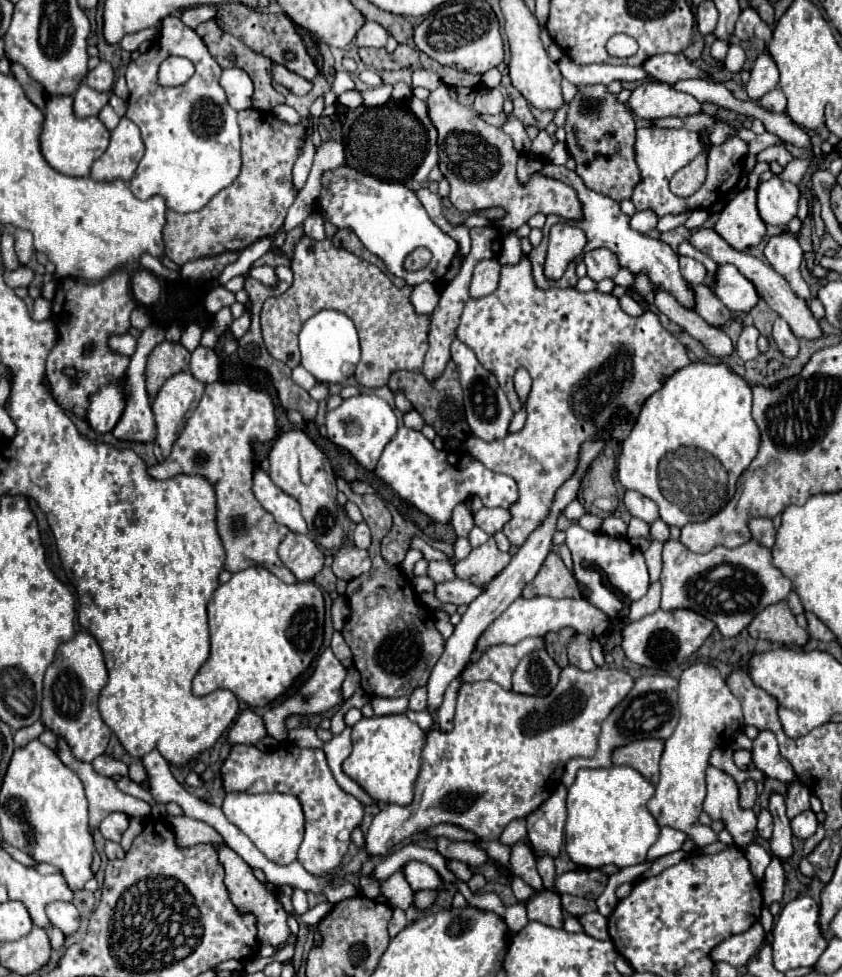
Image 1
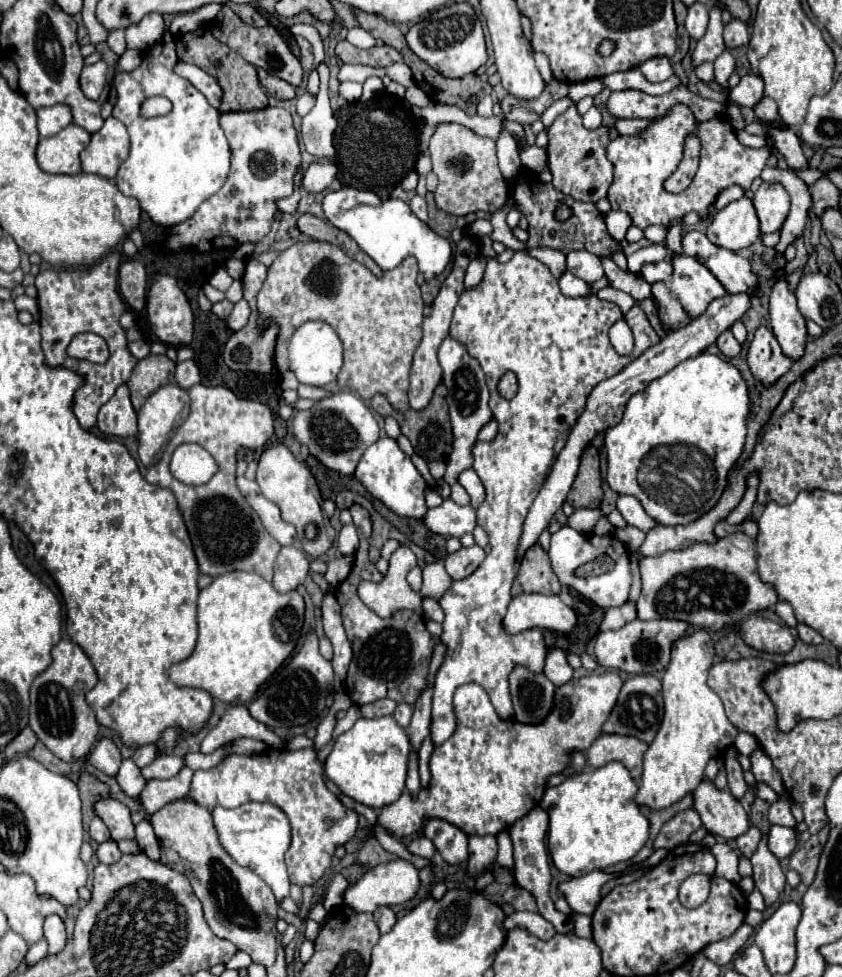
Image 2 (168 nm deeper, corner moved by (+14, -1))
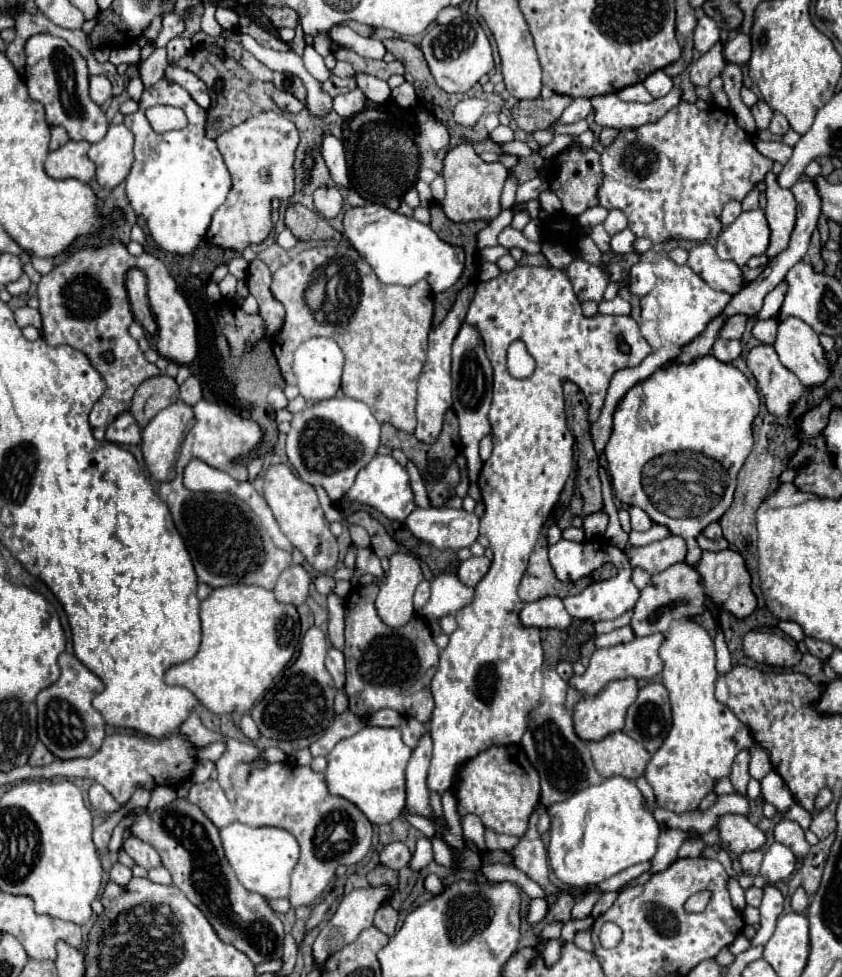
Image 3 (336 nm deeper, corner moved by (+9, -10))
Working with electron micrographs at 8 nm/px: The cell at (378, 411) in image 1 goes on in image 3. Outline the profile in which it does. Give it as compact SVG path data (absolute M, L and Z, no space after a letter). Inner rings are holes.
M341 386L333 398L315 402L307 410L295 414L287 434L287 456L291 466L307 484L321 484L333 502L347 494L357 472L375 458L377 448L379 422L367 404L345 396Z

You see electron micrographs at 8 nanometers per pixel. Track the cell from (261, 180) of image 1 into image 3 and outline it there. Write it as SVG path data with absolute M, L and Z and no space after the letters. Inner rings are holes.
M271 110L265 112L257 112L255 116L251 116L249 120L245 120L243 124L231 128L229 132L223 132L217 138L217 146L225 158L225 164L231 172L233 178L233 188L227 196L227 202L223 206L219 206L213 214L211 226L205 234L205 240L209 244L215 244L219 248L231 248L231 250L239 250L243 252L247 246L251 244L261 244L271 232L273 232L273 220L271 220L271 202L277 200L285 200L289 202L295 194L295 150L299 144L299 132L297 126L287 120L281 114L275 114Z

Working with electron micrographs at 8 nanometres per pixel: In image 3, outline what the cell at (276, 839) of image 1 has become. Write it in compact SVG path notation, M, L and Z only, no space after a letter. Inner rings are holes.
M233 822L221 828L221 840L225 856L245 888L249 888L251 892L259 892L269 900L289 896L289 876L299 860L299 844L291 832L275 826L253 828L241 822Z

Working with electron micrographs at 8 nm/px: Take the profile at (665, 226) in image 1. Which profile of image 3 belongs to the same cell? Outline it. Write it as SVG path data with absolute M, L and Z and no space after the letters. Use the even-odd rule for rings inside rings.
M625 228L623 232L619 232L617 236L611 238L611 248L613 248L613 252L617 252L617 254L633 252L633 250L635 250L635 248L633 248L635 238L637 238L637 236L635 236L629 228Z

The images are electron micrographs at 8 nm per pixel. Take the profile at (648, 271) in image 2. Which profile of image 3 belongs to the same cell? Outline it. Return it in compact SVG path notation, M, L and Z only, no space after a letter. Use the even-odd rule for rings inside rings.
M639 262L631 268L629 272L631 276L631 286L629 290L637 296L645 296L653 290L653 286L657 284L657 276L653 274L653 264L651 262Z

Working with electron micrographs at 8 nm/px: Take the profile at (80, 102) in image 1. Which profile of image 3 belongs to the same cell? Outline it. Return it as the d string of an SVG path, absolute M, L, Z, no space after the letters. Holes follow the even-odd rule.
M53 126L53 128L51 128L51 144L49 144L49 148L51 148L51 150L57 150L57 148L63 146L65 142L69 142L67 130L61 128L61 126Z

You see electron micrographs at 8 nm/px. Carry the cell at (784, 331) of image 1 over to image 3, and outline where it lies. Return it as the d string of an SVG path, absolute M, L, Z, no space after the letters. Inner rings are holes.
M771 344L755 346L747 356L747 368L755 376L765 406L775 416L787 416L803 392L803 384L777 358Z

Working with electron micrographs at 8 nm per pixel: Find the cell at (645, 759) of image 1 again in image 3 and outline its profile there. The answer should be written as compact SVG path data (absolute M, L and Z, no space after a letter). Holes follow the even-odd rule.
M613 732L601 742L589 742L589 752L593 756L595 768L603 778L625 776L637 780L643 776L651 754L625 732Z

